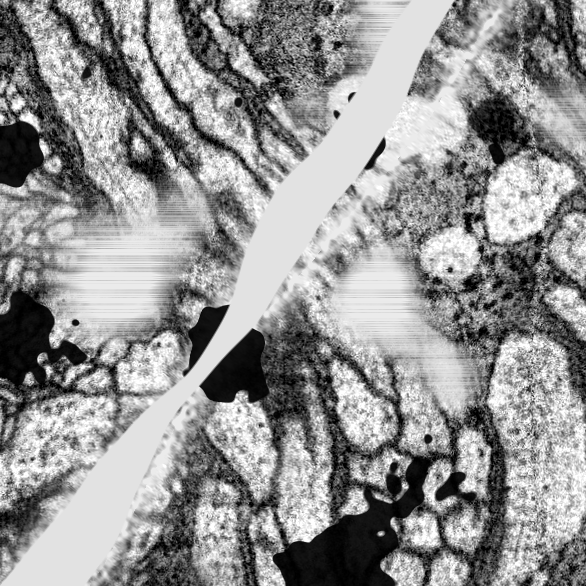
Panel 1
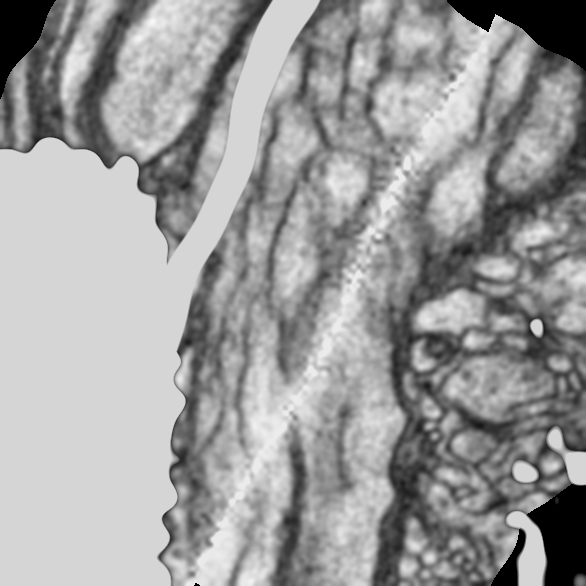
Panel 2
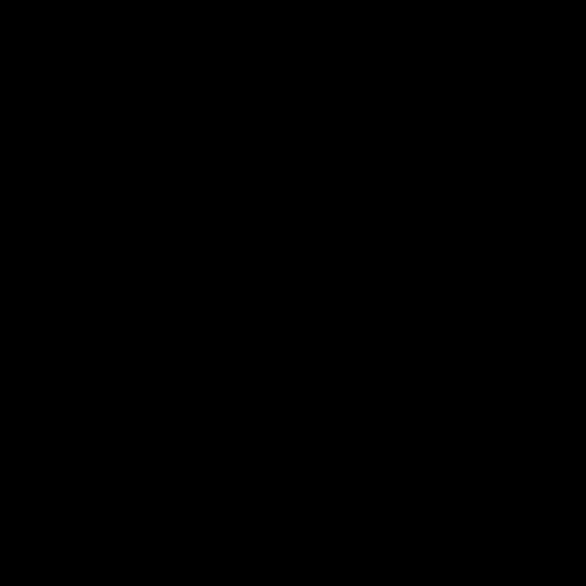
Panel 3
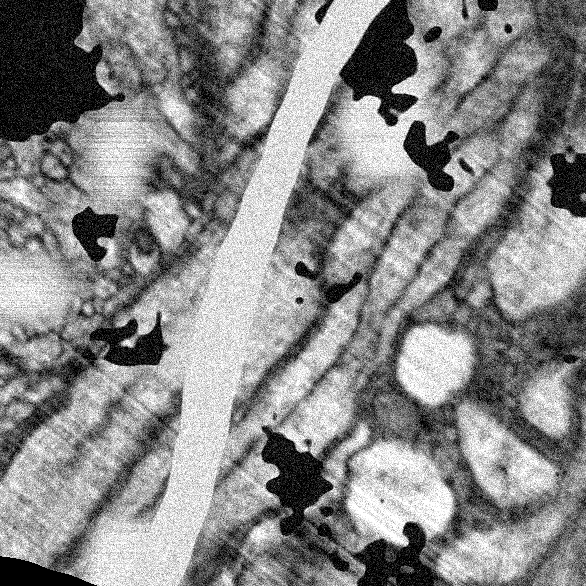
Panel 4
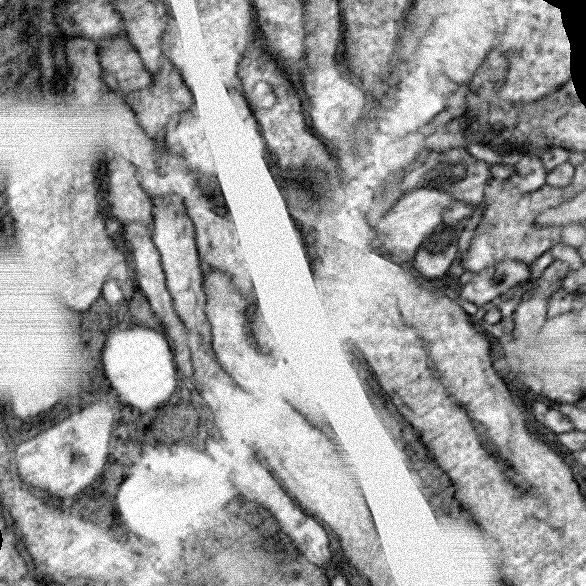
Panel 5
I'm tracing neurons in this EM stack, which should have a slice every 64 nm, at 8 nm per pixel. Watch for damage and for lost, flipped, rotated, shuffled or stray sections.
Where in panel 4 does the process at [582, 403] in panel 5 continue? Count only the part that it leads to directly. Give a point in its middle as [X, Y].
[5, 368]

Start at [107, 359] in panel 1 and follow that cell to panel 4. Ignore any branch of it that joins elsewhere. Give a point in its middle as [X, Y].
[133, 211]

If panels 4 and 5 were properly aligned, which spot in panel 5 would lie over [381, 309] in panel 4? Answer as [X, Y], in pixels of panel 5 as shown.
[191, 326]

